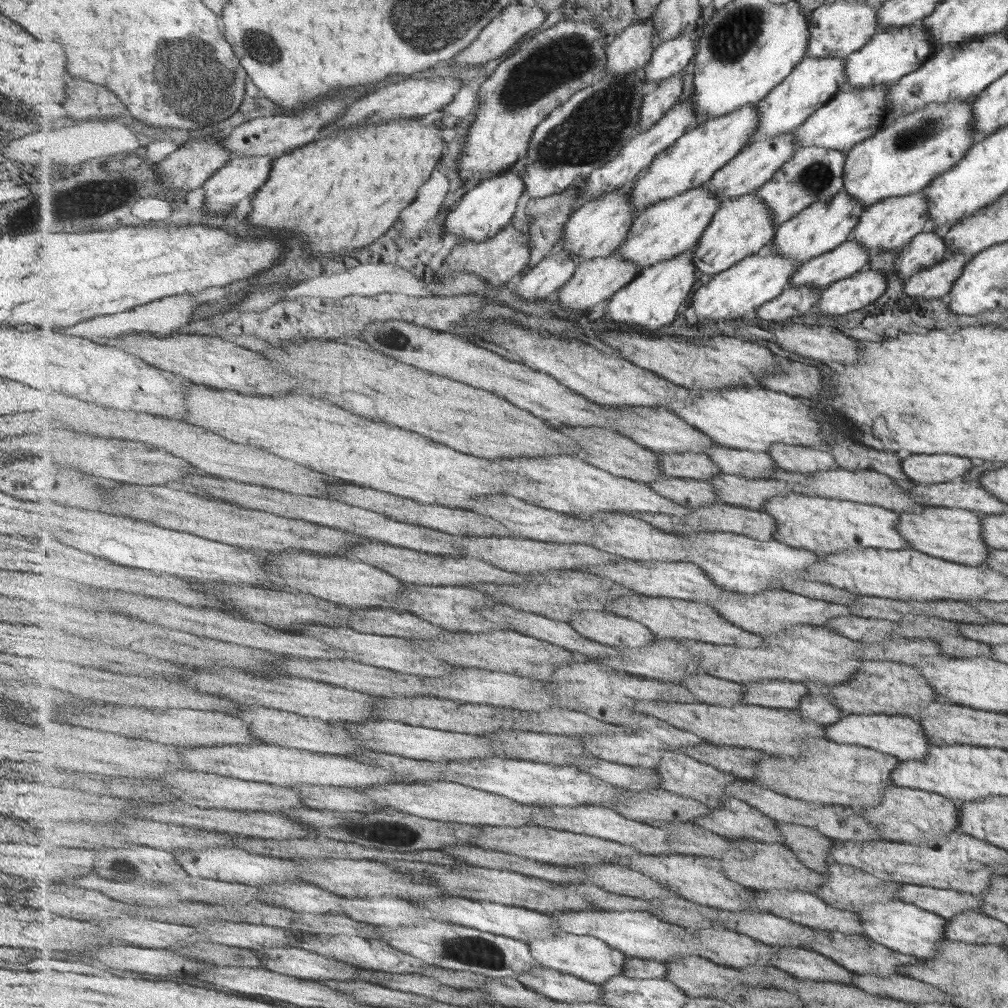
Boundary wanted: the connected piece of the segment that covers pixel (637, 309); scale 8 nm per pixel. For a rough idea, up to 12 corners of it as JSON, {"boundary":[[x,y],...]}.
{"boundary":[[695,249],[643,269],[616,292],[607,322],[673,324],[695,286]]}

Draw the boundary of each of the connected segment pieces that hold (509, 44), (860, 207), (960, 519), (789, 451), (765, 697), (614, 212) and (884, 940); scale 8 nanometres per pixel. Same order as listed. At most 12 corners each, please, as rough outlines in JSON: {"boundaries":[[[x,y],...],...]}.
{"boundaries":[[[516,1],[494,18],[455,60],[481,66],[501,58],[547,10]],[[846,190],[778,225],[769,246],[802,265],[850,240],[865,209]],[[925,507],[897,513],[910,548],[965,566],[990,549],[982,514]],[[776,442],[769,456],[779,468],[813,477],[839,469],[821,447]],[[747,682],[749,705],[799,708],[810,692],[805,683]],[[632,184],[581,202],[563,252],[613,255],[640,214]],[[895,898],[859,914],[865,936],[927,960],[946,919]]]}

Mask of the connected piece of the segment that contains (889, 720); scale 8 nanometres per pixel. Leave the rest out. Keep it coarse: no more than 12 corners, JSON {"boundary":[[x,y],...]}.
{"boundary":[[847,713],[825,739],[921,760],[933,744],[915,718]]}

